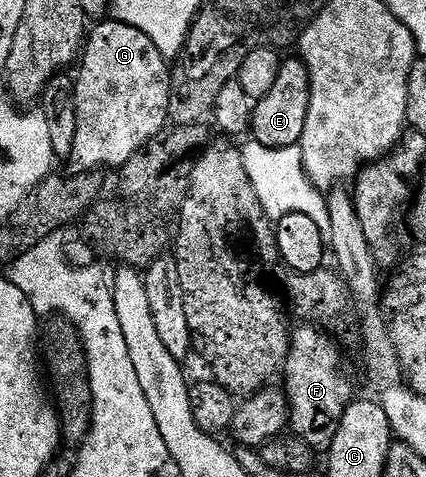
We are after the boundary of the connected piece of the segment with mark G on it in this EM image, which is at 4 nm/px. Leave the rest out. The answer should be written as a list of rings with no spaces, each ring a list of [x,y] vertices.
[[[113,20],[89,31],[80,55],[81,66],[82,71],[73,83],[76,140],[68,165],[79,174],[99,172],[105,166],[121,168],[161,130],[167,129],[171,67],[160,48],[156,48],[140,28]]]

